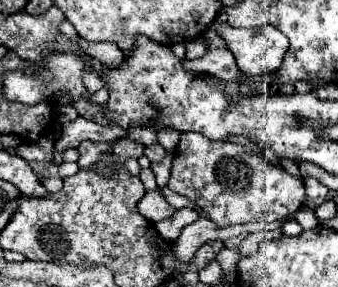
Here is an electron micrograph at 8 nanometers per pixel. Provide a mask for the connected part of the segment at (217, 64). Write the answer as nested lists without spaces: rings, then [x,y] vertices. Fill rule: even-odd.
[[[209,29],[205,33],[205,37],[209,39],[211,49],[201,59],[185,60],[185,70],[190,73],[211,73],[211,75],[215,75],[219,79],[225,79],[225,81],[235,81],[235,83],[241,83],[241,85],[249,85],[249,81],[243,81],[243,73],[235,65],[235,57],[227,49],[227,45],[219,37],[219,33],[215,29]]]

